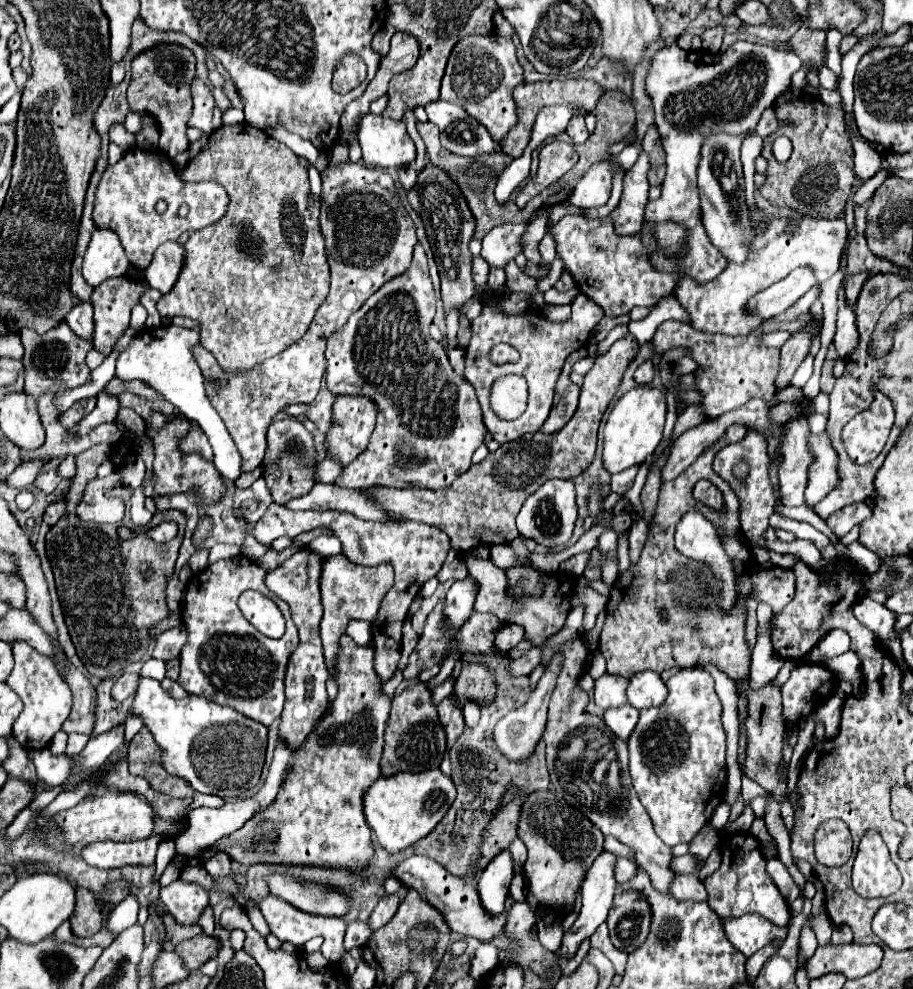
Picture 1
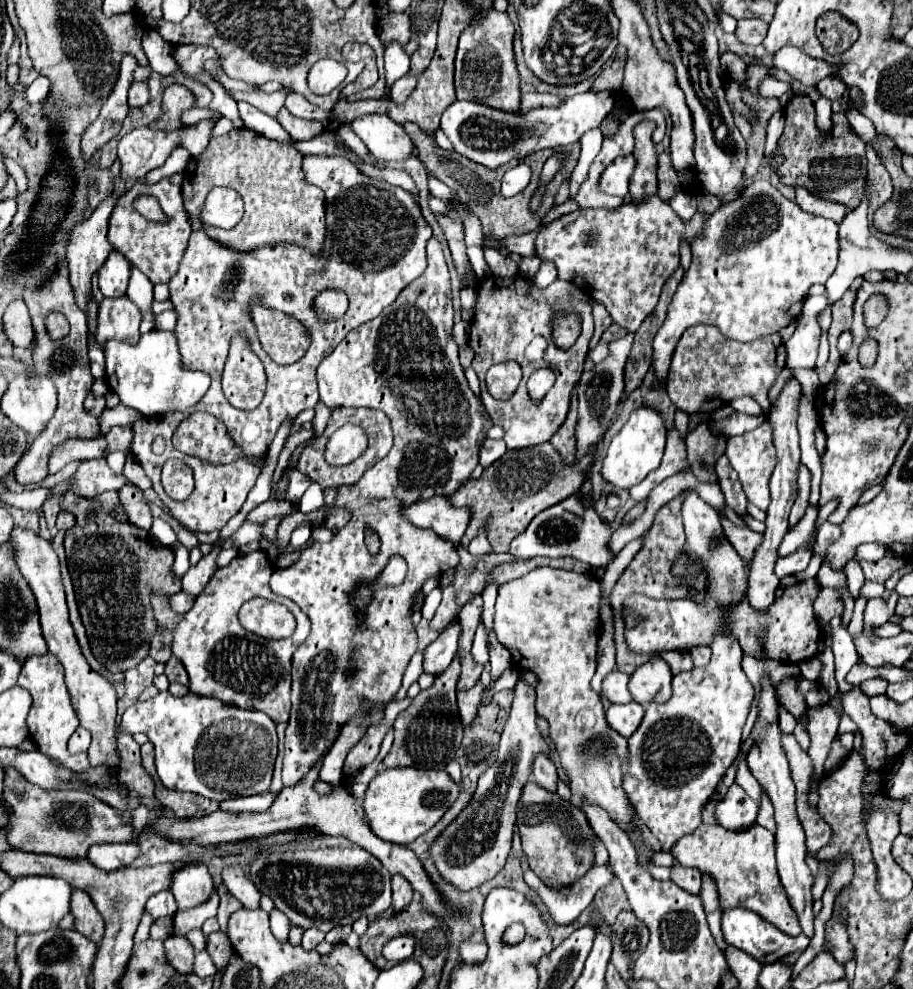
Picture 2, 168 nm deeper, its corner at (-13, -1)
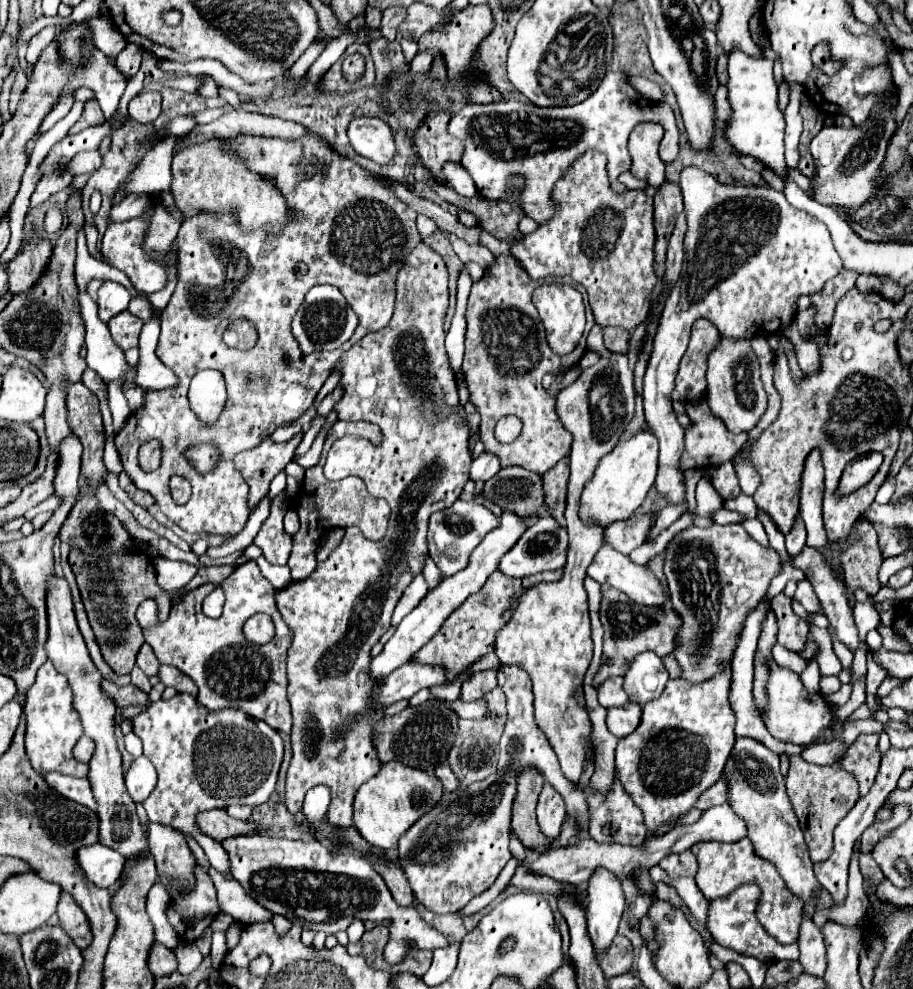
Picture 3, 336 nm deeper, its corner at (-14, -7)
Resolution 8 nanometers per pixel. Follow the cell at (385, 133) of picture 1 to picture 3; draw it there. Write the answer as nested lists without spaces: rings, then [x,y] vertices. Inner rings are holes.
[[[354,118],[348,124],[348,138],[356,154],[378,164],[392,162],[394,136],[390,126],[382,118]]]

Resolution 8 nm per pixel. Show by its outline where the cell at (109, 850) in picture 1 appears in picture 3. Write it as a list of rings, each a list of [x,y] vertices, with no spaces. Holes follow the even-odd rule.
[[[102,844],[80,848],[80,852],[76,852],[76,862],[80,864],[86,878],[100,888],[110,888],[124,868],[124,858]]]

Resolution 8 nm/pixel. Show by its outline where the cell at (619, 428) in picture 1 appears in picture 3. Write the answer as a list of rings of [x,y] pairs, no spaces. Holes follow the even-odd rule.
[[[636,432],[630,440],[618,442],[616,448],[604,456],[588,480],[580,498],[580,516],[586,524],[596,524],[606,528],[612,522],[628,520],[644,502],[650,486],[656,480],[658,470],[658,444],[652,432]]]

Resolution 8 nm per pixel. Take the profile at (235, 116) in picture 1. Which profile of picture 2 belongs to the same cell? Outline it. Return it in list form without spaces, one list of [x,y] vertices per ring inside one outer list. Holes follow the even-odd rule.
[[[215,82],[215,86],[211,86],[211,90],[213,90],[211,108],[217,110],[217,112],[221,112],[221,114],[223,114],[225,118],[229,118],[235,126],[243,126],[243,120],[241,120],[239,110],[237,110],[237,102],[225,94],[225,88],[223,88],[219,82]]]

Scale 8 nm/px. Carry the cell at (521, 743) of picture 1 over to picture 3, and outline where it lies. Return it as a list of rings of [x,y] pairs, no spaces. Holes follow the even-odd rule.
[[[544,784],[536,806],[536,818],[542,834],[550,840],[550,846],[554,846],[552,842],[556,842],[560,834],[564,816],[566,816],[566,808],[564,808],[562,796],[550,784]]]

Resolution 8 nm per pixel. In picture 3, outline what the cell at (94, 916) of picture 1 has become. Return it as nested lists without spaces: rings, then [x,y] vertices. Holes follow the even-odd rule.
[[[68,892],[60,894],[58,918],[60,918],[60,926],[74,940],[74,944],[82,950],[88,948],[88,944],[92,942],[90,924],[86,920],[82,908],[78,908],[78,904],[72,900],[72,896],[68,896]]]

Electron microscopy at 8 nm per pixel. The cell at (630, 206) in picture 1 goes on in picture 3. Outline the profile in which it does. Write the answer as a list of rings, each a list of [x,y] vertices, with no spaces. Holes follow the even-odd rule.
[[[638,124],[630,134],[630,156],[632,156],[632,174],[640,180],[646,180],[650,186],[664,184],[666,164],[658,156],[658,146],[664,132],[660,124]]]

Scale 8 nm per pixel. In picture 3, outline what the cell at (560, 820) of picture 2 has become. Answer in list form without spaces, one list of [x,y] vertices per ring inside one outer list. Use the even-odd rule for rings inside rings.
[[[532,768],[528,772],[520,772],[520,780],[516,780],[516,800],[512,804],[512,830],[520,838],[520,842],[532,850],[544,846],[544,834],[536,824],[536,812],[534,812],[542,786],[544,786],[544,776],[540,776],[540,772],[532,772]]]

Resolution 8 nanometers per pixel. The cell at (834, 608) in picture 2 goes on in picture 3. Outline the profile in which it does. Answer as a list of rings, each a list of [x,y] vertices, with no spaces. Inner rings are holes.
[[[864,520],[856,532],[858,538],[848,546],[840,560],[846,584],[852,596],[858,589],[866,590],[870,596],[874,596],[880,590],[878,570],[882,564],[876,530]]]

